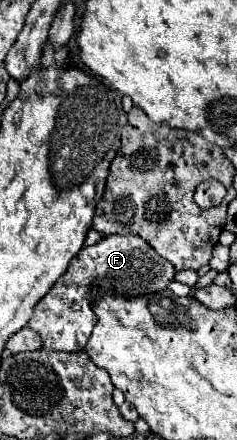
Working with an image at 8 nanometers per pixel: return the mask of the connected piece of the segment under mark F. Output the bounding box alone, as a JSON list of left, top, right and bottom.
[29,235,175,351]

